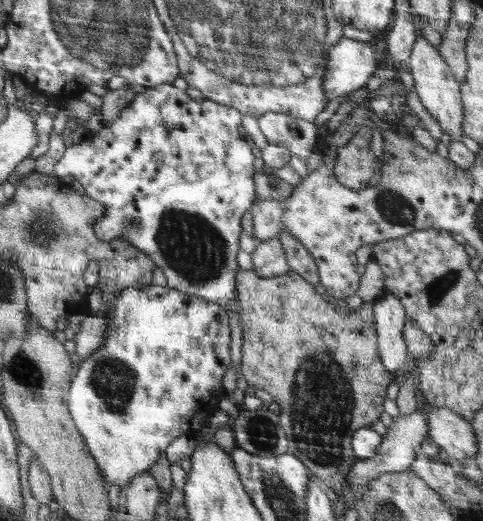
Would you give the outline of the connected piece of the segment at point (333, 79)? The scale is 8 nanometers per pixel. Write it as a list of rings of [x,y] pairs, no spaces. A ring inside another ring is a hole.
[[[343,37],[327,50],[324,90],[327,100],[356,92],[377,69],[377,55],[368,41]]]

